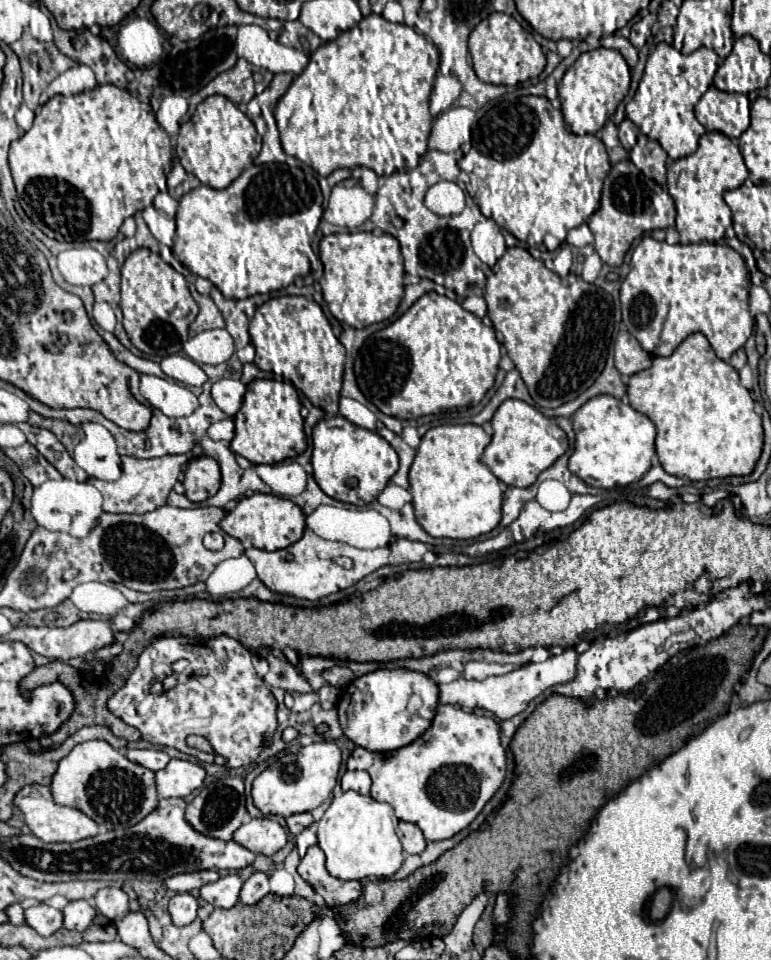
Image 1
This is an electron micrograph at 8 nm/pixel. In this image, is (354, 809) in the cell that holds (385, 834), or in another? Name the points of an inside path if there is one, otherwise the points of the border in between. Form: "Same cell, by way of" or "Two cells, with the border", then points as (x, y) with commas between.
Same cell, by way of (384, 837)

